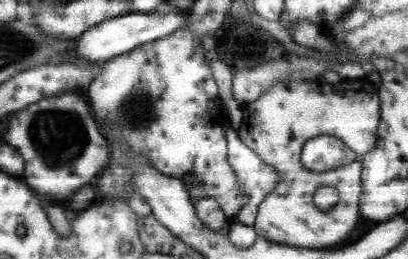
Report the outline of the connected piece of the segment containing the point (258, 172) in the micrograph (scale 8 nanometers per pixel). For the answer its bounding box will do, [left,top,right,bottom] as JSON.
[225,126,280,226]

